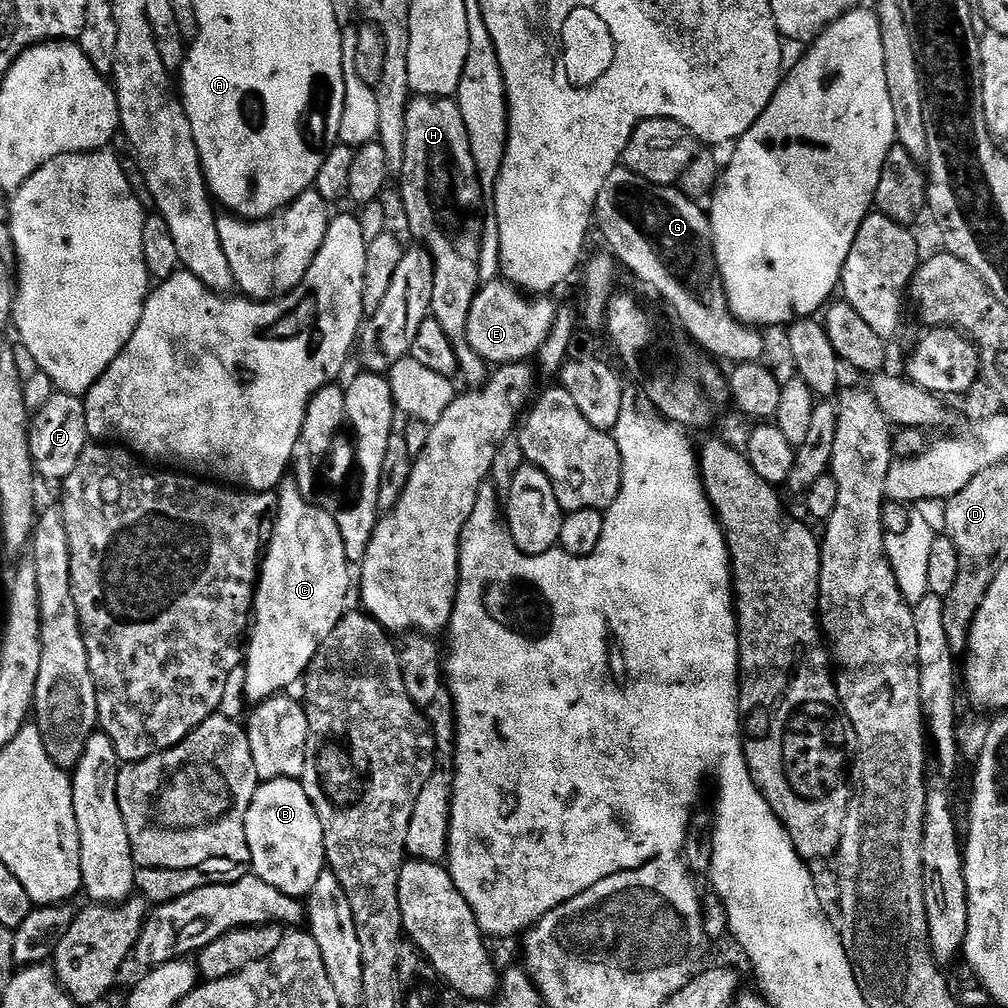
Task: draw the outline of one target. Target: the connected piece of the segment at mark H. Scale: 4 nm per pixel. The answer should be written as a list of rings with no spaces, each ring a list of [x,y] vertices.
[[[416,96],[409,99],[408,113],[406,114],[406,154],[404,155],[404,171],[402,173],[404,179],[404,216],[408,219],[408,228],[417,236],[419,243],[427,248],[429,254],[432,256],[432,261],[436,267],[436,274],[434,278],[434,298],[432,299],[431,315],[438,322],[438,326],[442,326],[442,330],[446,330],[446,336],[454,346],[455,354],[458,357],[460,366],[459,375],[464,376],[464,380],[468,383],[469,389],[475,390],[483,387],[487,383],[490,375],[490,368],[487,362],[470,348],[467,342],[467,322],[470,316],[471,304],[475,300],[475,296],[480,292],[482,281],[480,279],[480,255],[482,254],[482,238],[484,237],[484,217],[486,209],[484,209],[484,192],[486,192],[485,185],[480,182],[480,172],[476,169],[476,154],[474,145],[468,131],[466,130],[466,122],[462,118],[462,110],[459,103],[455,99],[445,98],[443,96]]]

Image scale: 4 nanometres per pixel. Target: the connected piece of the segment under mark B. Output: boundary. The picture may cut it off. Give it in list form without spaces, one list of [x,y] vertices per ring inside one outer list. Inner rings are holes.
[[[300,780],[261,783],[246,814],[246,838],[252,855],[252,872],[262,882],[270,882],[274,890],[282,890],[287,896],[311,896],[318,878],[326,870],[324,827]]]

